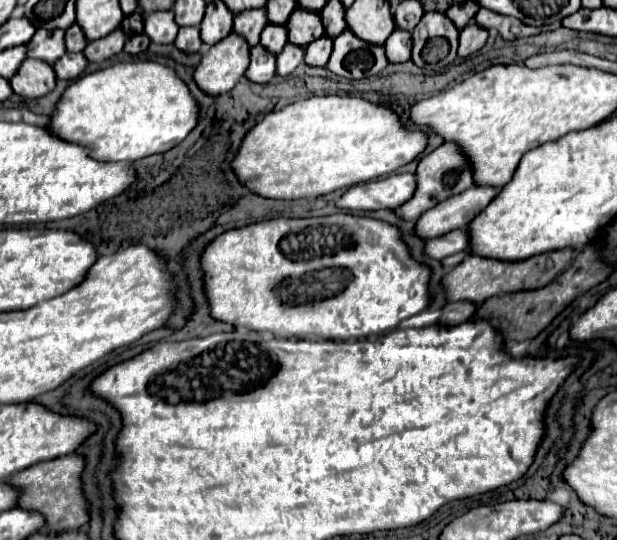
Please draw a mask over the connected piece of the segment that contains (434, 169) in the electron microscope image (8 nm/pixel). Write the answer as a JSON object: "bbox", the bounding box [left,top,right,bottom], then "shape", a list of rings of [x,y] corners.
{"bbox":[398,142,474,220],"shape":[[[446,142],[440,148],[436,148],[434,152],[430,152],[428,156],[424,156],[418,164],[418,188],[414,198],[410,198],[410,202],[406,202],[402,208],[398,208],[398,214],[404,216],[404,220],[414,220],[418,216],[422,216],[426,210],[434,208],[438,202],[448,200],[450,196],[456,196],[458,192],[464,192],[466,188],[474,186],[474,176],[472,176],[472,166],[468,156],[464,154],[464,150],[456,144],[456,142]]]}

